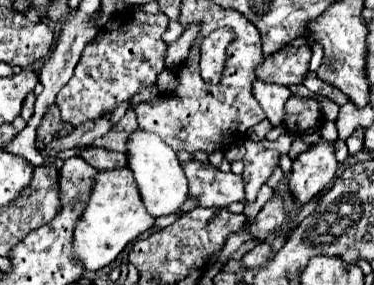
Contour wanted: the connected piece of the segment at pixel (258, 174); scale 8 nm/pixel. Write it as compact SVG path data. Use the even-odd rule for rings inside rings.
M284 133L275 141L246 141L246 155L242 159L244 163L244 183L246 183L246 201L254 201L258 189L266 183L266 179L274 173L274 169L280 165L280 157L290 151L292 141L296 139L292 133Z

